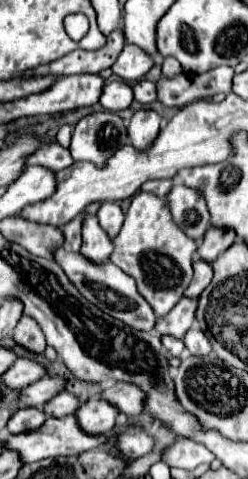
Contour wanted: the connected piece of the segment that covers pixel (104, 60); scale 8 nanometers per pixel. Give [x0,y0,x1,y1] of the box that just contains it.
[23,29,125,77]

